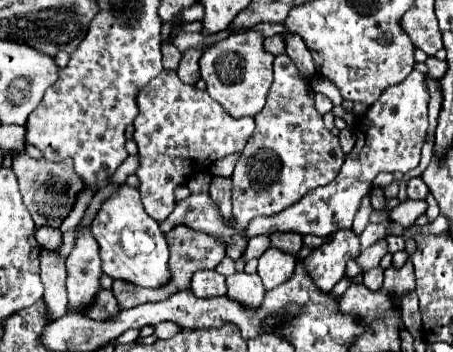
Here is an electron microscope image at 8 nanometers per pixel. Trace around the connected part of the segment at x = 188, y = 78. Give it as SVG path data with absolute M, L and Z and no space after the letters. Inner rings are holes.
M188 49L182 53L180 65L176 69L178 77L182 79L182 83L188 85L196 85L196 81L200 79L200 69L198 69L198 59L202 57L204 49Z

